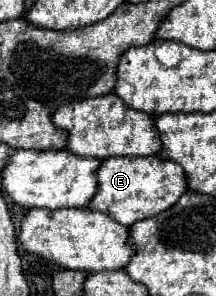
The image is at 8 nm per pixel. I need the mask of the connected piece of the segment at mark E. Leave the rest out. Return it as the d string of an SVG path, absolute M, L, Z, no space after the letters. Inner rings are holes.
M109 157L99 169L99 191L91 199L91 211L103 211L117 223L131 227L135 221L153 217L169 209L187 191L185 171L179 163L161 157Z

